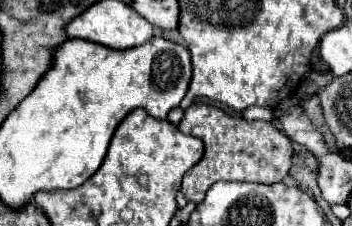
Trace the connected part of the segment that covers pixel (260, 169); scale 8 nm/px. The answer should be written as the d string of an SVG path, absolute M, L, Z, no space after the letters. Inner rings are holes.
M191 104L185 110L183 120L179 122L183 134L197 136L205 142L205 154L189 172L183 176L181 192L187 200L199 204L211 184L219 180L243 180L243 182L261 182L273 184L281 182L291 168L291 140L277 130L271 122L265 120L245 120L241 116L231 116L221 108L207 104Z

